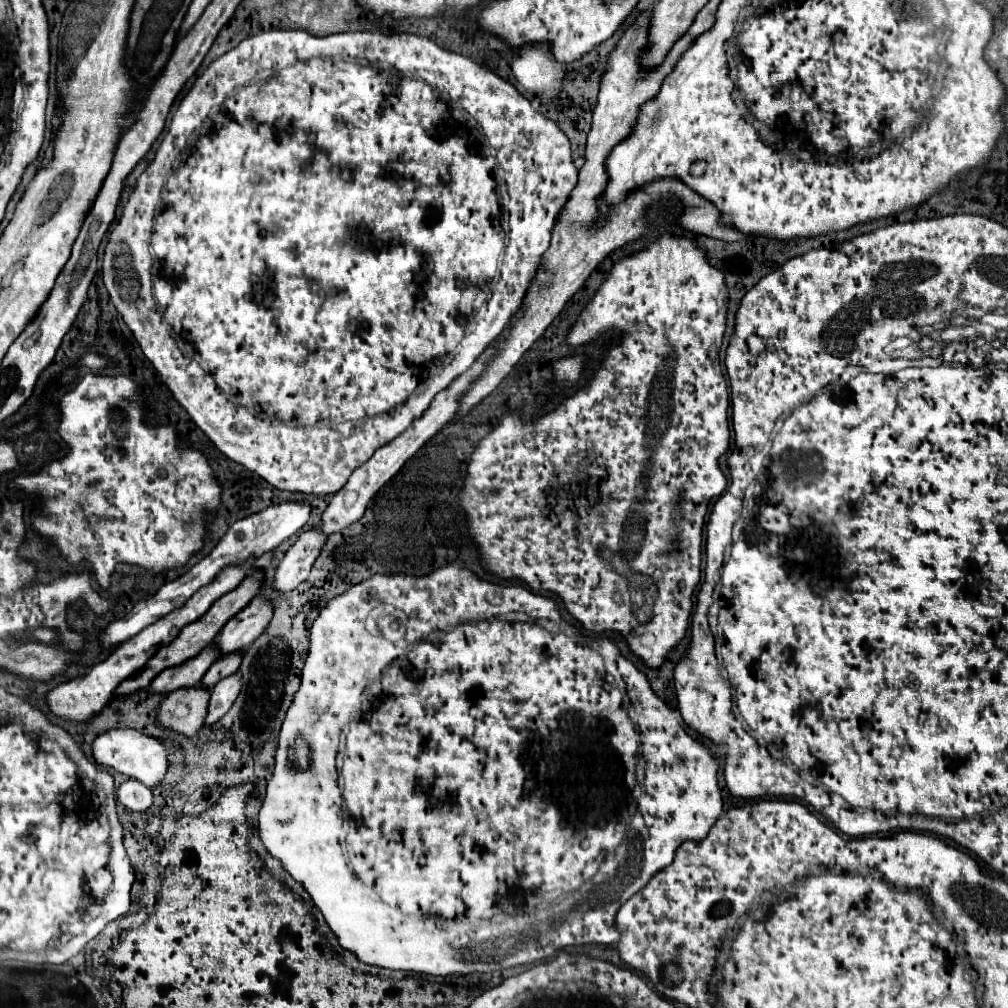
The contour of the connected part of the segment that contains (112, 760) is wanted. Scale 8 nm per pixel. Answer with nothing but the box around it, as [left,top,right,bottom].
[92,730,168,786]

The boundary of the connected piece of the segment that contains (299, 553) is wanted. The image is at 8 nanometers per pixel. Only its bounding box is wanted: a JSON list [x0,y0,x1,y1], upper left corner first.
[272,528,326,594]

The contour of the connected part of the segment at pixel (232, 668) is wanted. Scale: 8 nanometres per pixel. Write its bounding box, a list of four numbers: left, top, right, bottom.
[200,652,242,690]

